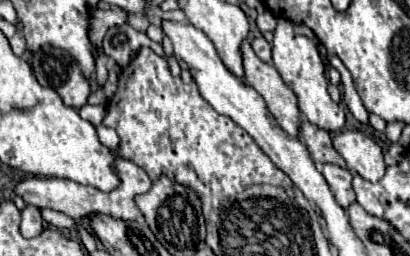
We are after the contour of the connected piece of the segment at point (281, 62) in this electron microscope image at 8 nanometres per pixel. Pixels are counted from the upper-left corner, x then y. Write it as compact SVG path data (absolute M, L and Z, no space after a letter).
M286 18L278 20L278 26L274 30L274 40L272 40L272 58L274 58L274 68L280 72L282 80L292 88L292 92L298 98L298 108L300 112L306 116L306 120L322 130L328 132L338 132L344 128L344 112L342 108L332 102L330 94L328 94L328 82L324 76L324 64L320 58L320 52L316 48L316 44L306 38L306 36L298 36L294 32L294 24Z

